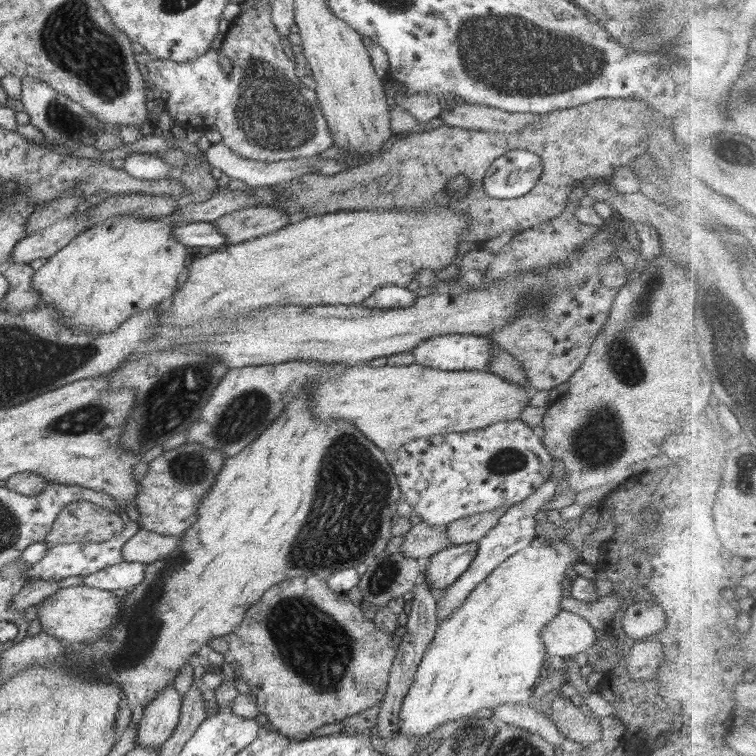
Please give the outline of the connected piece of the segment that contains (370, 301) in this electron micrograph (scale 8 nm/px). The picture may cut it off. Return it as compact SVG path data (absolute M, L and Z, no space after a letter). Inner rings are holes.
M399 284L381 286L374 294L366 298L360 307L378 310L394 310L408 308L416 302L416 289L414 287L401 287Z

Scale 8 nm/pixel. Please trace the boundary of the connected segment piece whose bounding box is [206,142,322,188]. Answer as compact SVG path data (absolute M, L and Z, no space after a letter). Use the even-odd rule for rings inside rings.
M212 143L206 159L214 168L220 168L230 179L242 180L249 188L279 185L313 172L313 164L322 159L318 154L310 158L282 160L278 162L245 159L233 153L224 143Z

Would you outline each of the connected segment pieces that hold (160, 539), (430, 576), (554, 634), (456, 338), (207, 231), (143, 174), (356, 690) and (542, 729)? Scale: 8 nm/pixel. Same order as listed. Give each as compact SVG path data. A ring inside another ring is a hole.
M140 529L121 547L124 562L141 562L149 565L167 557L181 543L181 537L164 536L151 530Z
M477 543L450 545L423 562L425 581L435 594L463 576L477 551Z
M561 610L541 632L547 657L572 658L587 653L596 643L594 627L581 616Z
M441 334L411 350L416 364L433 370L489 370L493 341L468 334Z
M191 222L182 227L174 225L172 237L184 247L190 248L193 253L219 250L226 246L226 239L209 222Z
M132 153L125 158L123 169L143 181L171 178L171 164L166 164L157 153Z
M316 574L308 577L289 578L266 590L264 596L261 596L258 602L246 612L246 616L240 623L240 626L230 634L213 638L208 642L207 650L216 650L225 656L225 661L229 662L232 668L234 668L235 676L244 680L250 686L251 694L255 697L260 713L266 715L276 732L284 735L288 740L302 742L302 740L310 738L314 730L325 725L339 723L340 720L344 720L348 716L360 714L360 712L368 710L368 708L383 700L387 693L390 669L394 664L400 639L401 637L394 632L380 630L373 620L364 616L360 605L356 606L356 604L350 601L347 593L336 593L329 589L325 576Z
M501 704L498 708L493 707L493 719L499 724L510 724L516 728L524 728L530 734L536 734L545 742L553 745L557 751L564 741L562 732L553 724L550 718L532 710L529 705L516 706L516 704Z

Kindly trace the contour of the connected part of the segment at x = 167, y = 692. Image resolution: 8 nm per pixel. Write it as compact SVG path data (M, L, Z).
M174 683L164 687L152 702L145 706L144 716L138 724L137 747L160 747L179 724L182 697L174 688Z

